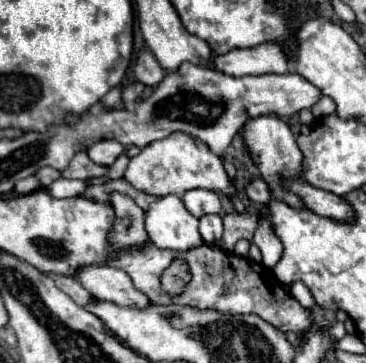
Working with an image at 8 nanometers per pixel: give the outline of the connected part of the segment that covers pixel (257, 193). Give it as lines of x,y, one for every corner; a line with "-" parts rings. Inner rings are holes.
253,179
249,185
247,185
247,195
249,199
255,203
255,205
269,205
269,201
273,199
271,195
271,189
267,187
267,183
263,179

